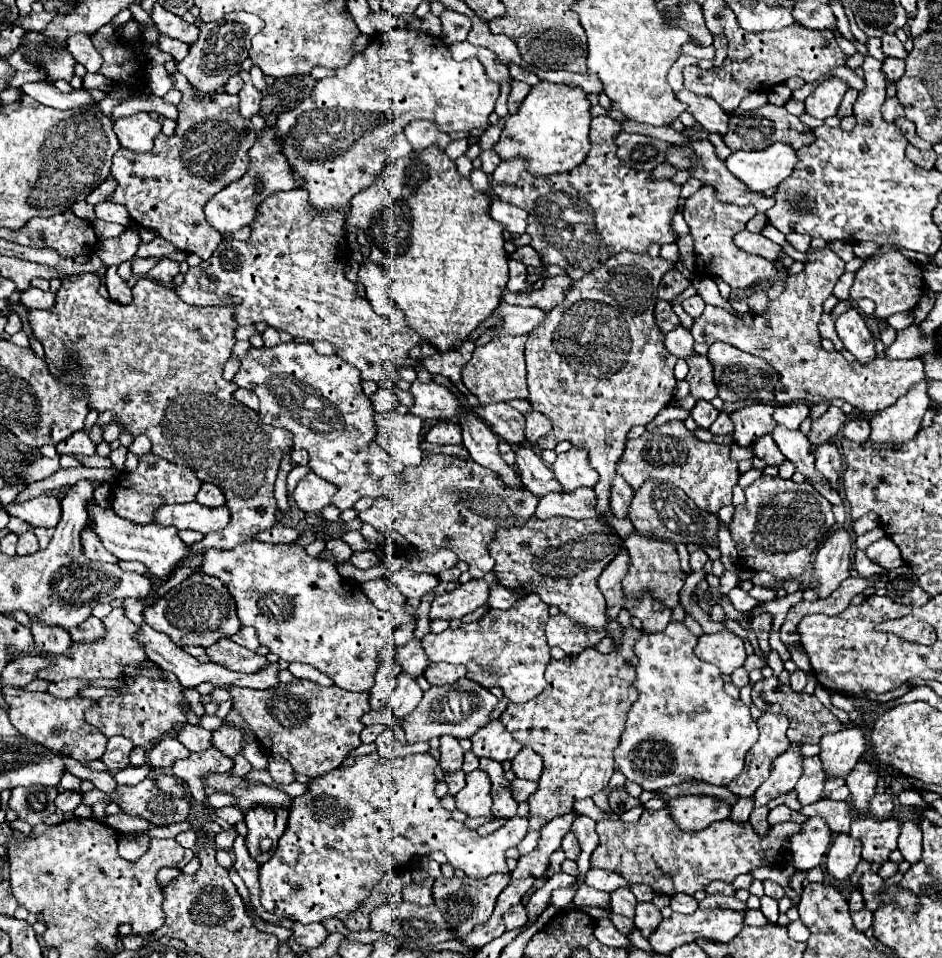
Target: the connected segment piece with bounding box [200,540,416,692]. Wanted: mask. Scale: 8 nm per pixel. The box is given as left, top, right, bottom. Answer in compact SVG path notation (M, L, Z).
M252 540L236 546L234 550L210 548L204 554L200 572L216 576L228 586L236 600L242 626L254 626L262 646L268 646L270 652L286 662L304 662L316 666L344 690L368 692L374 684L374 672L378 668L376 658L380 648L388 644L396 626L416 622L416 618L410 616L402 606L394 606L390 610L374 608L374 604L366 600L366 594L362 594L362 588L356 582L342 580L334 564L312 558L304 548L294 544L262 544Z

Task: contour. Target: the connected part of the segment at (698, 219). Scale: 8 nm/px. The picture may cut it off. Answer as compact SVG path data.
M702 186L696 194L692 194L684 204L684 220L690 226L690 234L694 238L694 258L696 272L700 276L720 278L730 284L734 290L750 290L762 280L774 282L780 272L774 262L762 260L762 256L754 256L750 252L742 252L734 244L734 236L746 228L748 220L756 214L754 206L736 206L724 204L714 198L714 190L710 186Z

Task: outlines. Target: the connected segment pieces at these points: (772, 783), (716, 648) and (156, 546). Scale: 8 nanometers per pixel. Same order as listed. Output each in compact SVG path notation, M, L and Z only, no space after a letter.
M792 744L792 748L788 748L788 752L784 752L774 760L768 780L762 782L752 796L754 806L766 806L770 800L794 790L802 774L802 756L798 752L798 744Z
M728 630L716 634L702 634L694 652L698 658L718 666L722 674L732 674L746 660L744 640Z
M90 502L90 518L94 520L94 530L100 536L104 548L112 552L120 560L136 560L142 562L150 574L160 580L166 580L176 564L188 554L188 546L178 538L174 526L158 526L158 524L130 524L130 520L120 518L114 510L106 510Z

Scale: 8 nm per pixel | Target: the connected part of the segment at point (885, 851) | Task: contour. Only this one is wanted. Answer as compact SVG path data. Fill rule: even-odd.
M870 816L856 818L850 826L850 836L862 842L862 860L882 864L888 860L888 854L896 848L900 826L896 820L874 820Z

